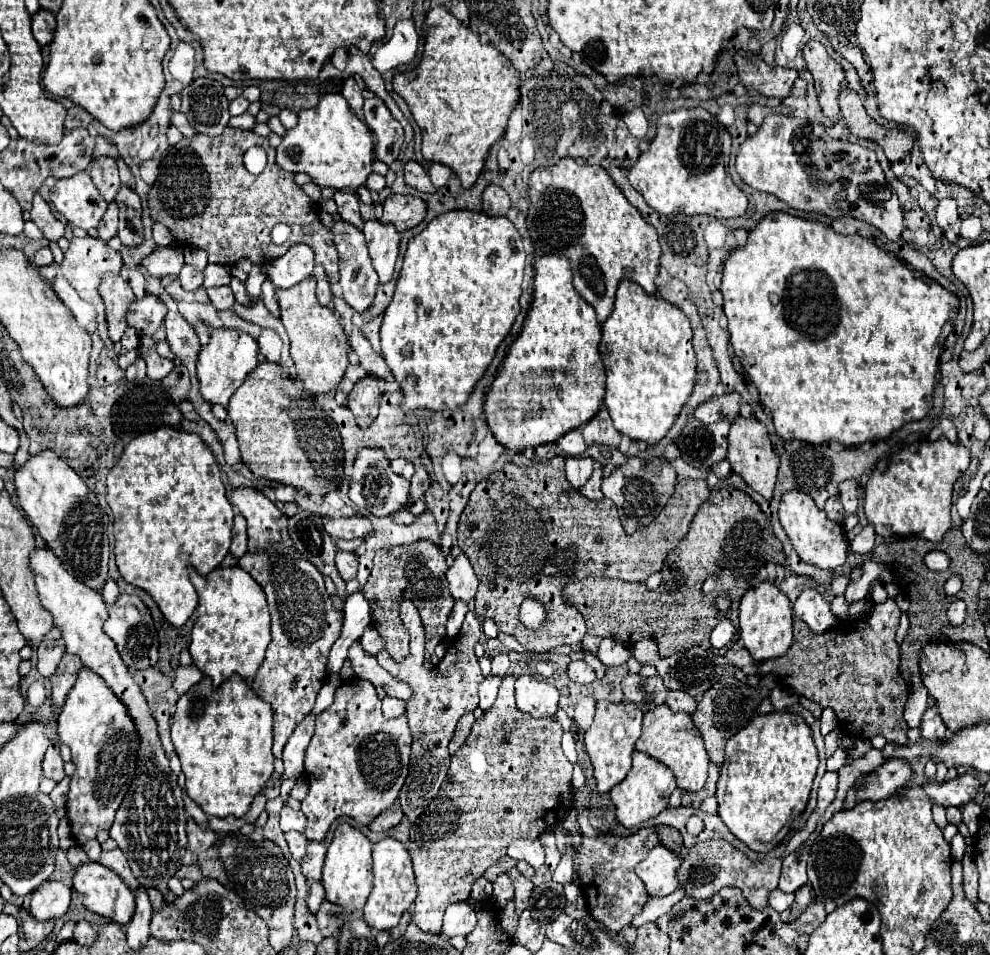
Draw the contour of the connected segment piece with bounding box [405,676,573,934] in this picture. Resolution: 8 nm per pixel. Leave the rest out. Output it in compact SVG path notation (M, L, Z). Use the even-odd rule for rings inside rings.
M505 676L501 680L501 686L499 686L499 694L497 694L495 704L479 720L475 720L473 730L471 730L471 736L457 750L457 754L451 756L451 764L449 764L449 770L447 770L447 778L443 780L443 788L439 788L439 796L435 796L435 800L431 800L431 804L427 806L427 812L423 812L423 816L419 816L419 820L415 820L415 824L411 824L411 840L405 846L407 846L409 856L413 860L413 870L415 870L415 880L417 880L417 898L415 898L415 906L413 906L413 922L423 932L441 934L441 924L443 924L443 912L445 912L445 908L449 904L453 904L453 902L467 900L473 882L477 878L481 878L483 872L489 866L493 866L501 856L507 854L507 846L513 840L519 840L519 838L521 840L535 840L543 828L555 826L561 820L561 816L571 808L571 798L573 798L571 796L571 772L573 772L573 764L565 758L565 754L561 750L561 744L559 744L561 742L563 728L557 724L555 718L533 718L533 716L521 712L517 708L517 704L515 704L513 684L515 684L515 676Z

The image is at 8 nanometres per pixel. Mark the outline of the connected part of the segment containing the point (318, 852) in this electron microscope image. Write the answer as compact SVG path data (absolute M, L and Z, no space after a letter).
M309 842L307 844L307 854L301 860L305 878L321 880L321 868L325 862L325 854L327 854L327 846L323 842Z

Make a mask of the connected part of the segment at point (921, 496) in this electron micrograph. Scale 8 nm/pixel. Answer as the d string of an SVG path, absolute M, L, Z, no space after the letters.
M945 436L935 442L913 442L903 446L897 454L877 462L873 474L865 484L865 516L873 524L875 532L883 538L891 536L919 536L939 542L951 528L951 494L955 480L969 466L969 450L961 444L951 444Z

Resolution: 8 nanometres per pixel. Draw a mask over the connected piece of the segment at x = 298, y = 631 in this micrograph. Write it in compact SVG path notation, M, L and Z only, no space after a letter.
M227 486L227 498L247 520L249 548L239 560L239 566L255 578L269 602L273 640L251 686L261 700L273 706L273 756L281 758L289 736L313 710L315 698L327 680L327 658L331 646L339 638L343 616L333 608L325 592L323 574L295 552L287 536L289 518L283 516L267 496L253 488L231 490Z

